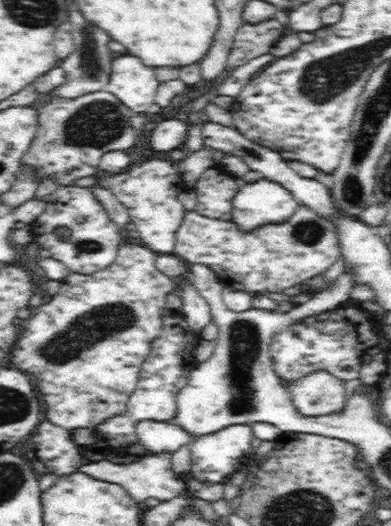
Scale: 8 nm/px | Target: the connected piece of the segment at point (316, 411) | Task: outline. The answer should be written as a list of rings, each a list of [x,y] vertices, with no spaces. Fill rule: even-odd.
[[[317,369],[299,378],[283,381],[292,405],[304,417],[322,417],[340,413],[346,407],[346,380],[327,369]]]

